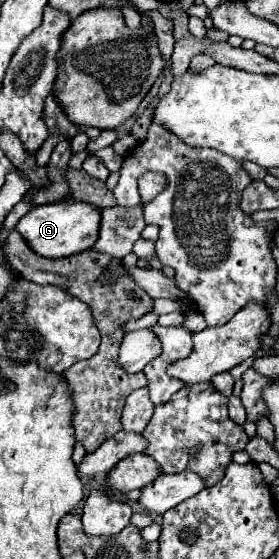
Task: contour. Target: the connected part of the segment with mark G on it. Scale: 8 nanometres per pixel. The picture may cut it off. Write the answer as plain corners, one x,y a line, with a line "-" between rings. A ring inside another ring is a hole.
68,199
68,201
32,207
32,211
18,221
16,231
20,231
26,237
28,245
32,245
36,253
58,259
58,257
76,255
80,251
90,249
98,239
100,217
102,217
100,209
96,209
94,205
80,203
76,199

